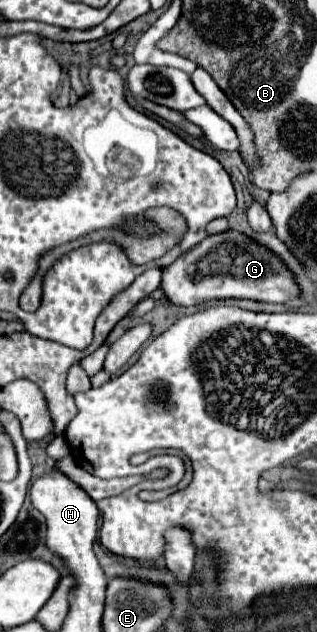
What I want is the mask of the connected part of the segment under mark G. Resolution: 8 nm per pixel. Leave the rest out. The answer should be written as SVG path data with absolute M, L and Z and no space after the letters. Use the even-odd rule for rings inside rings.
M223 231L205 237L193 249L185 251L171 267L163 269L161 287L175 305L199 305L209 299L255 299L271 303L287 303L301 297L295 273L265 245L253 241L241 231Z

